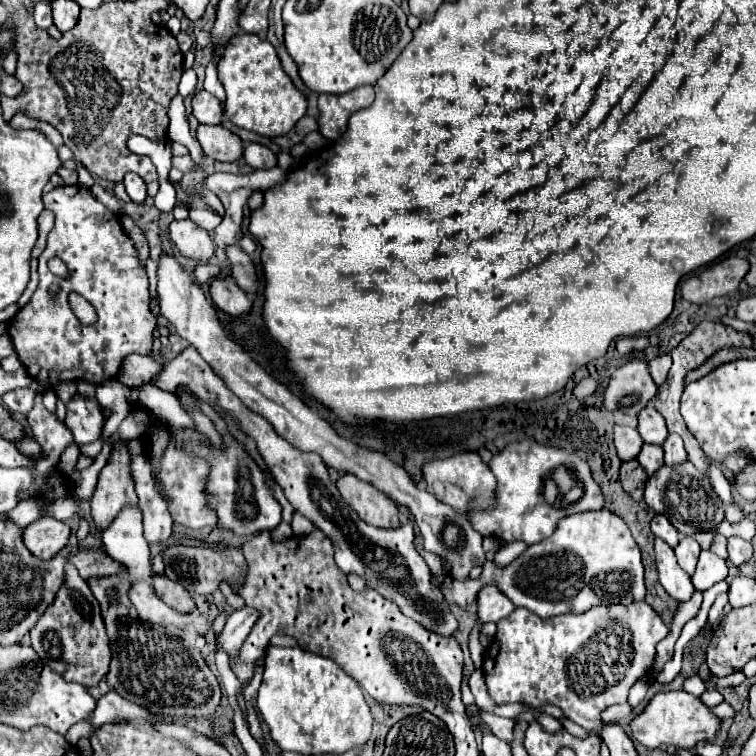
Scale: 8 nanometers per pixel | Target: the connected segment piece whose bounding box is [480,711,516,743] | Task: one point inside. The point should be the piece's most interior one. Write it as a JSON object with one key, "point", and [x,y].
{"point":[502,727]}

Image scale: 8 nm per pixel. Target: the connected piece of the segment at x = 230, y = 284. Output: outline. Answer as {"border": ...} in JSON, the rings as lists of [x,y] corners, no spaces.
{"border":[[[213,280],[211,298],[223,312],[231,316],[243,316],[251,310],[251,300],[233,280]]]}

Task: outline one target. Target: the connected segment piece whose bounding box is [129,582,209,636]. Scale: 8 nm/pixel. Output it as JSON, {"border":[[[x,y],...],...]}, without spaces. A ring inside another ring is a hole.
{"border":[[[135,582],[129,592],[129,598],[139,612],[139,618],[145,622],[155,622],[161,626],[171,624],[175,628],[193,626],[197,630],[197,634],[201,634],[201,636],[207,636],[207,632],[209,632],[209,620],[205,614],[201,614],[199,610],[181,614],[181,612],[165,606],[165,602],[161,602],[161,598],[157,598],[157,594],[149,582]]]}

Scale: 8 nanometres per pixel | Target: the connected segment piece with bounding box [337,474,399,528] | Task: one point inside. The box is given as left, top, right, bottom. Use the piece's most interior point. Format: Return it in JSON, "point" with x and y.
{"point":[378,509]}

